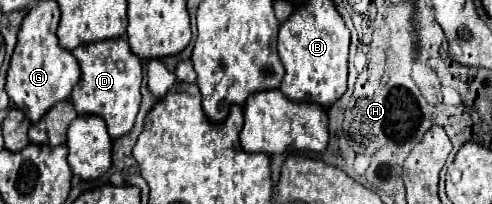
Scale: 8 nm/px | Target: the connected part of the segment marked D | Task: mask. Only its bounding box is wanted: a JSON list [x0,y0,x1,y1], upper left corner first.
[70,37,142,139]

